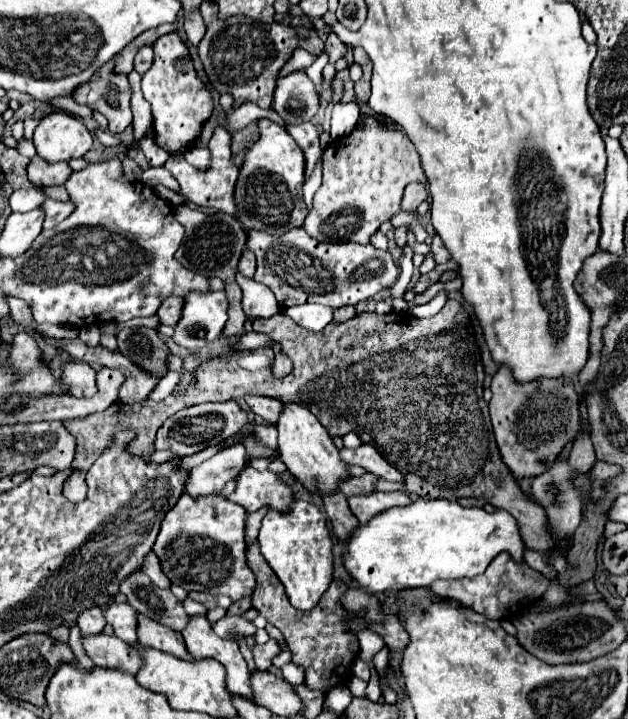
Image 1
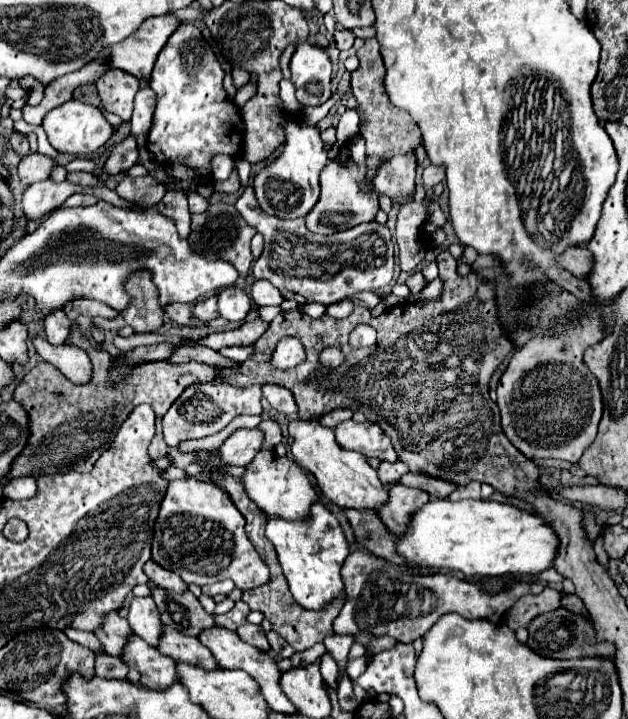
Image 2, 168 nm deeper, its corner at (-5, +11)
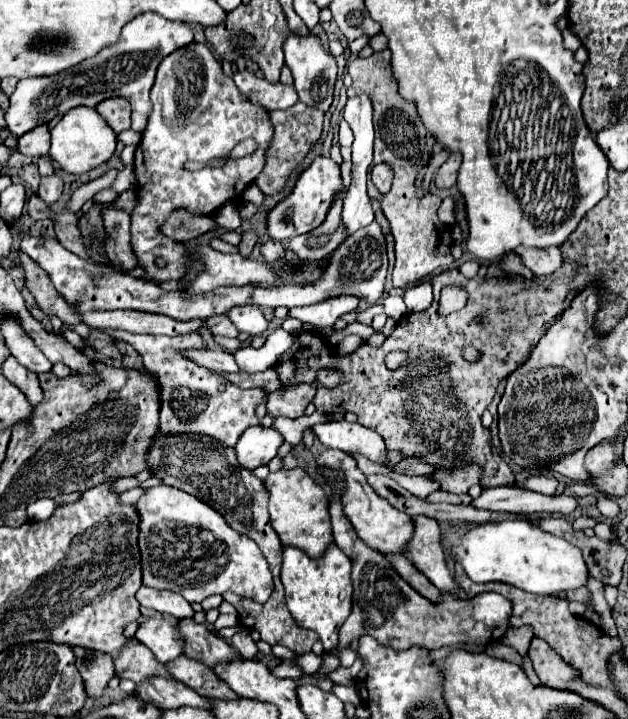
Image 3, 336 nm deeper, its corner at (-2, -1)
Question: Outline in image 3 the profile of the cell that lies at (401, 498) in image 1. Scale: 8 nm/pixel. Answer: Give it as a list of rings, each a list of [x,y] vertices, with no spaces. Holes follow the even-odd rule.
[[[416,516],[414,536],[410,540],[406,558],[440,590],[450,596],[458,596],[458,584],[446,566],[446,556],[440,546],[440,526],[436,520]]]

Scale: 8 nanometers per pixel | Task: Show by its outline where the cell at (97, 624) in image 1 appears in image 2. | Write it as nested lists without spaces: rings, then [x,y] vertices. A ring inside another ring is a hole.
[[[109,612],[107,616],[103,616],[103,624],[93,634],[99,636],[103,650],[107,654],[119,656],[125,638],[131,634],[131,628],[129,622],[125,618],[119,618],[117,612]]]

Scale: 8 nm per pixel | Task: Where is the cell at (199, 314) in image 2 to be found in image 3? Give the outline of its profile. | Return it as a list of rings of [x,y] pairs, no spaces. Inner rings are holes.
[[[222,314],[222,316],[212,316],[212,318],[206,320],[206,324],[208,324],[208,328],[210,328],[214,334],[220,334],[220,336],[236,338],[236,336],[240,334],[238,328],[228,320],[226,314]]]

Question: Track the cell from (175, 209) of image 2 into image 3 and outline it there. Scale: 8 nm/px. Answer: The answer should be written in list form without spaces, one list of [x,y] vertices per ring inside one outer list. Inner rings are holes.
[[[56,174],[44,176],[44,178],[40,178],[38,196],[40,196],[46,204],[54,204],[54,202],[62,196],[62,188],[64,188],[64,184],[62,184],[62,180],[60,180]]]

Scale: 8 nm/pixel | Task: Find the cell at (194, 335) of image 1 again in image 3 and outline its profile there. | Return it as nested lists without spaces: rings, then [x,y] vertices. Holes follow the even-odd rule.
[[[236,306],[228,312],[228,316],[240,332],[250,336],[262,336],[270,324],[258,306]]]

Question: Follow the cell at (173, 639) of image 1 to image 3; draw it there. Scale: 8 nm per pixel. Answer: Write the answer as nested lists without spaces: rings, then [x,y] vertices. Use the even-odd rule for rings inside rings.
[[[178,656],[176,660],[168,662],[166,668],[176,680],[196,690],[204,698],[210,698],[210,700],[238,700],[240,698],[236,696],[236,692],[228,688],[228,684],[224,684],[224,680],[220,680],[214,674],[214,670],[204,668],[204,664],[200,664],[198,660]]]

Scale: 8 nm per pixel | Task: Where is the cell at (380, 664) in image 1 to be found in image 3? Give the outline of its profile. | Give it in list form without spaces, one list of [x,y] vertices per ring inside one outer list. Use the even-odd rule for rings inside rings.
[[[334,544],[318,560],[310,560],[298,548],[284,548],[282,584],[286,590],[286,606],[300,628],[312,630],[320,636],[324,650],[338,646],[338,630],[352,612],[350,566],[350,558]]]

